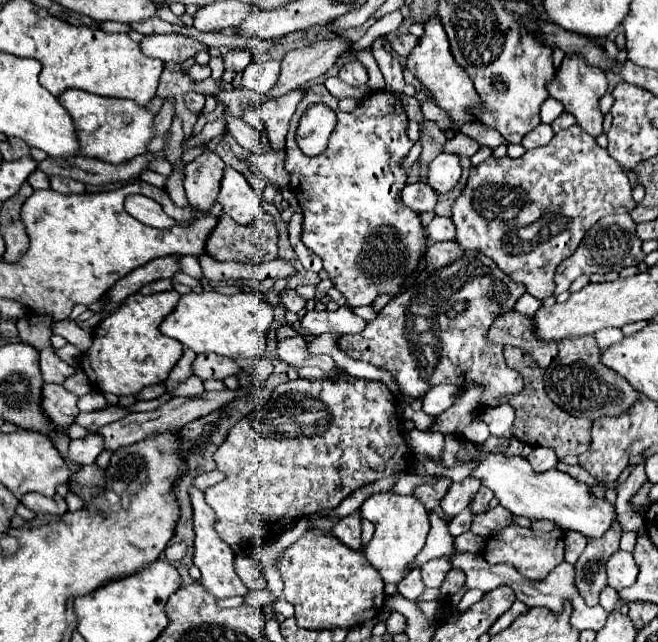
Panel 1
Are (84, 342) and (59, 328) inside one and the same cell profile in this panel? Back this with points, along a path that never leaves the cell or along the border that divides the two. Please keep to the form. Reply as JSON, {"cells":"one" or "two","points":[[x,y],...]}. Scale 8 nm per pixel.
{"cells":"one","points":[[72,333]]}

